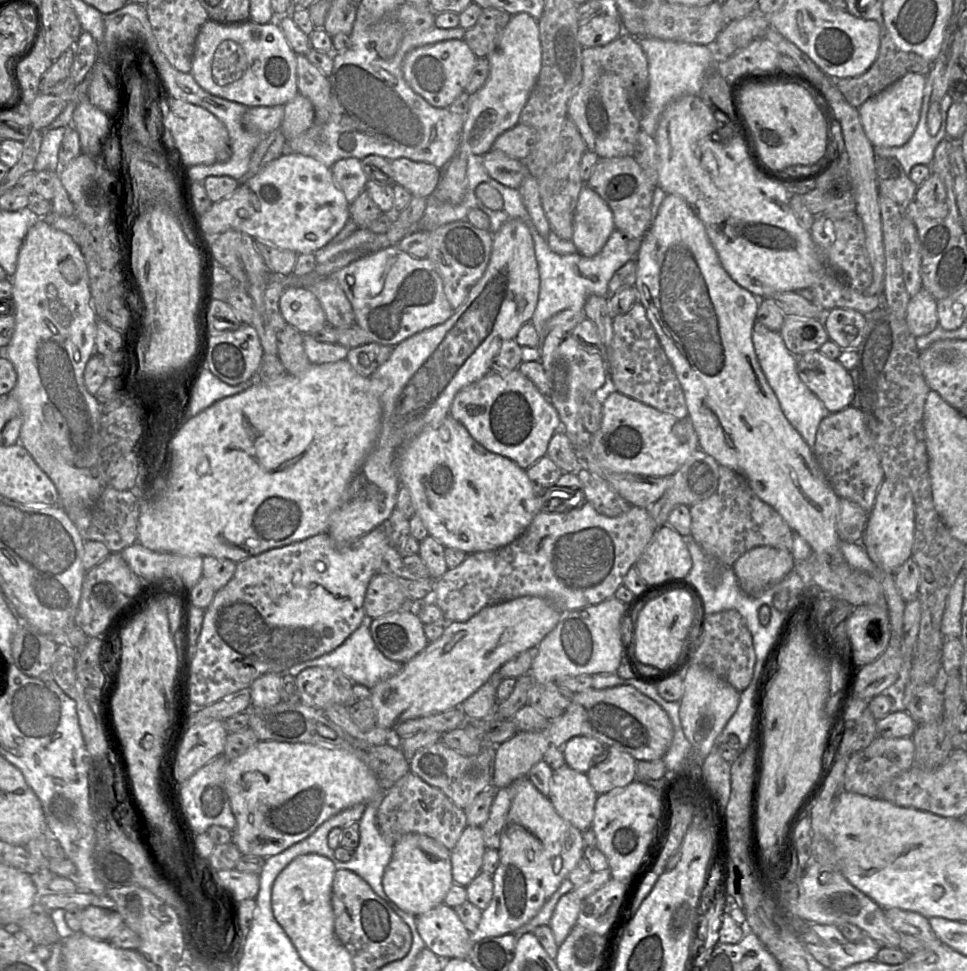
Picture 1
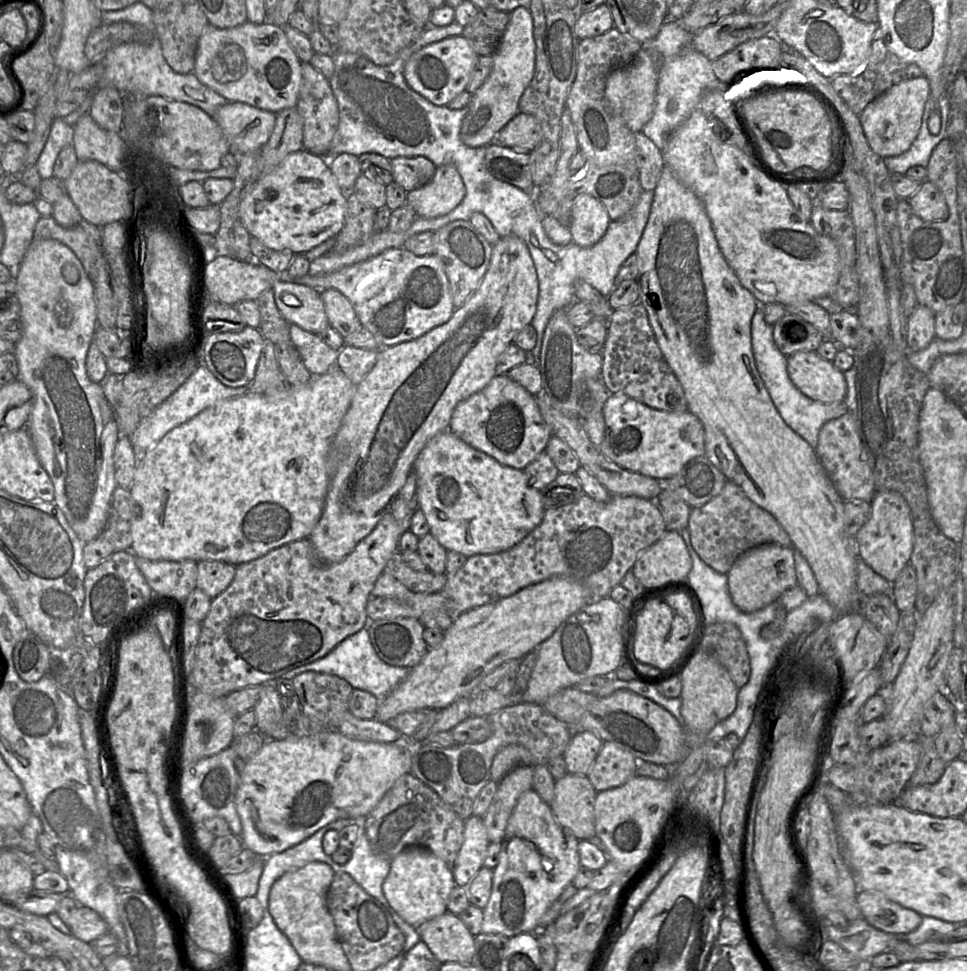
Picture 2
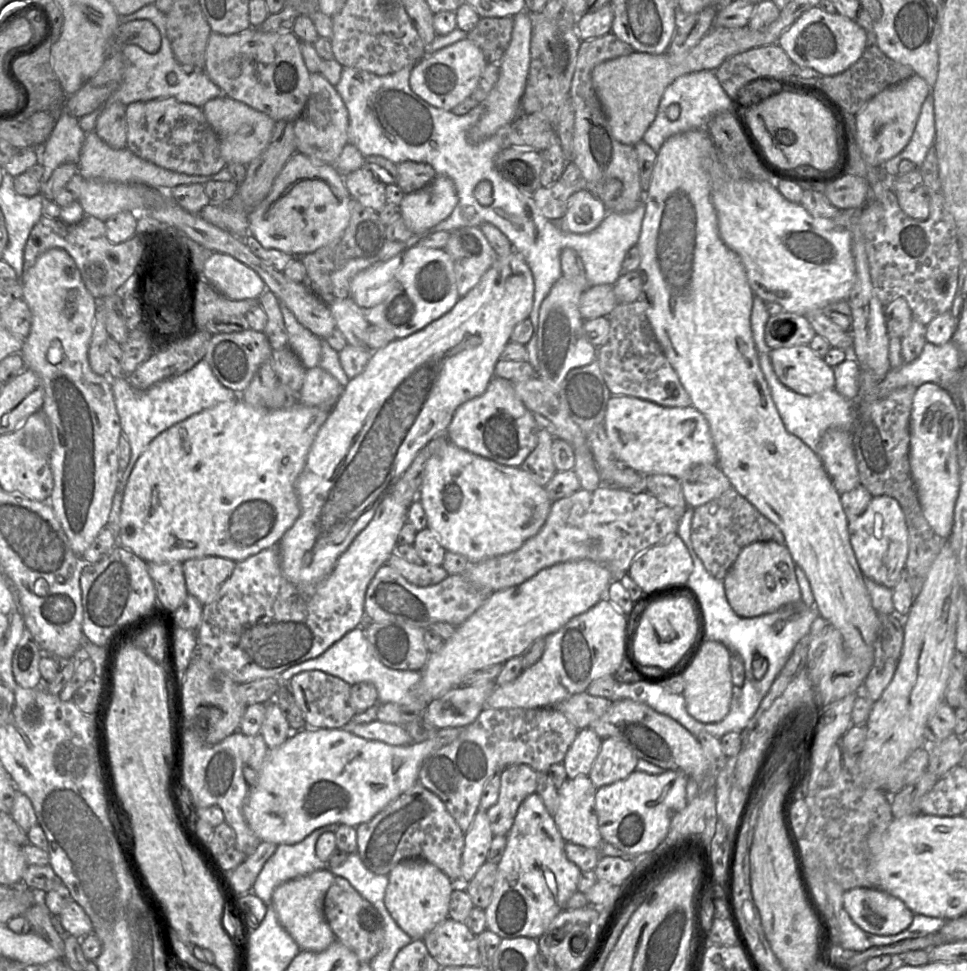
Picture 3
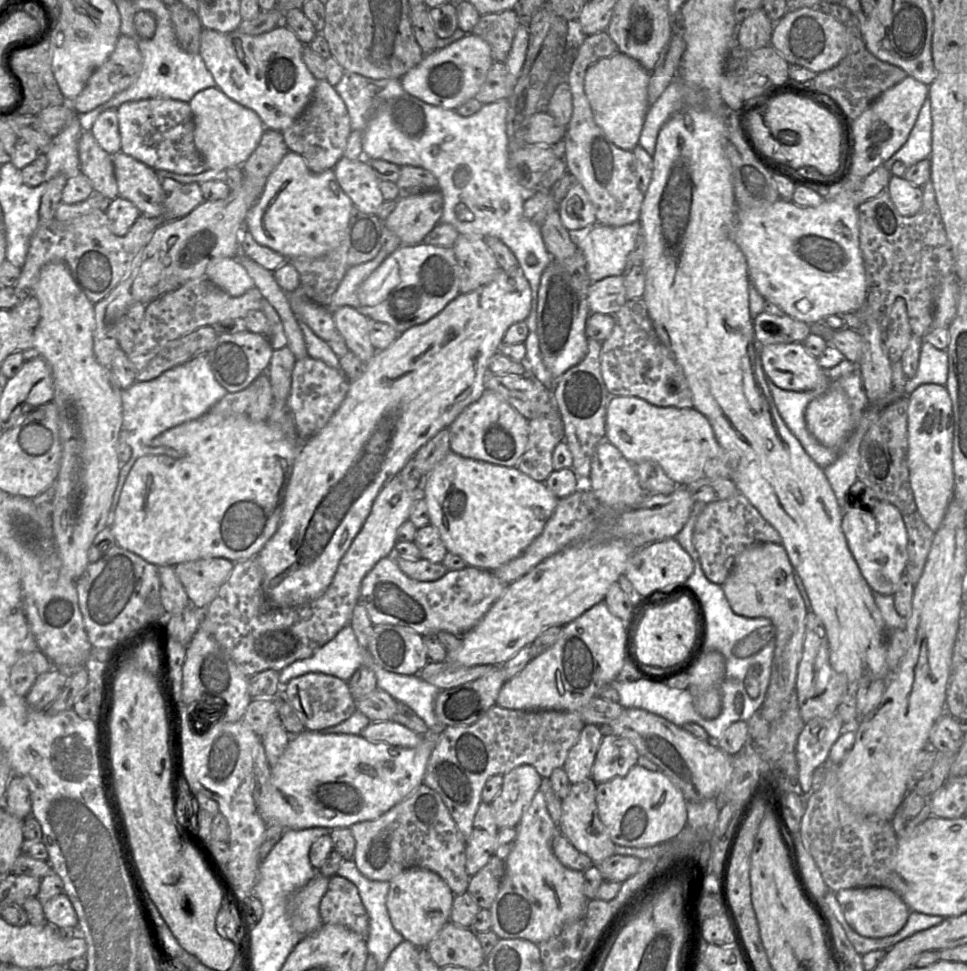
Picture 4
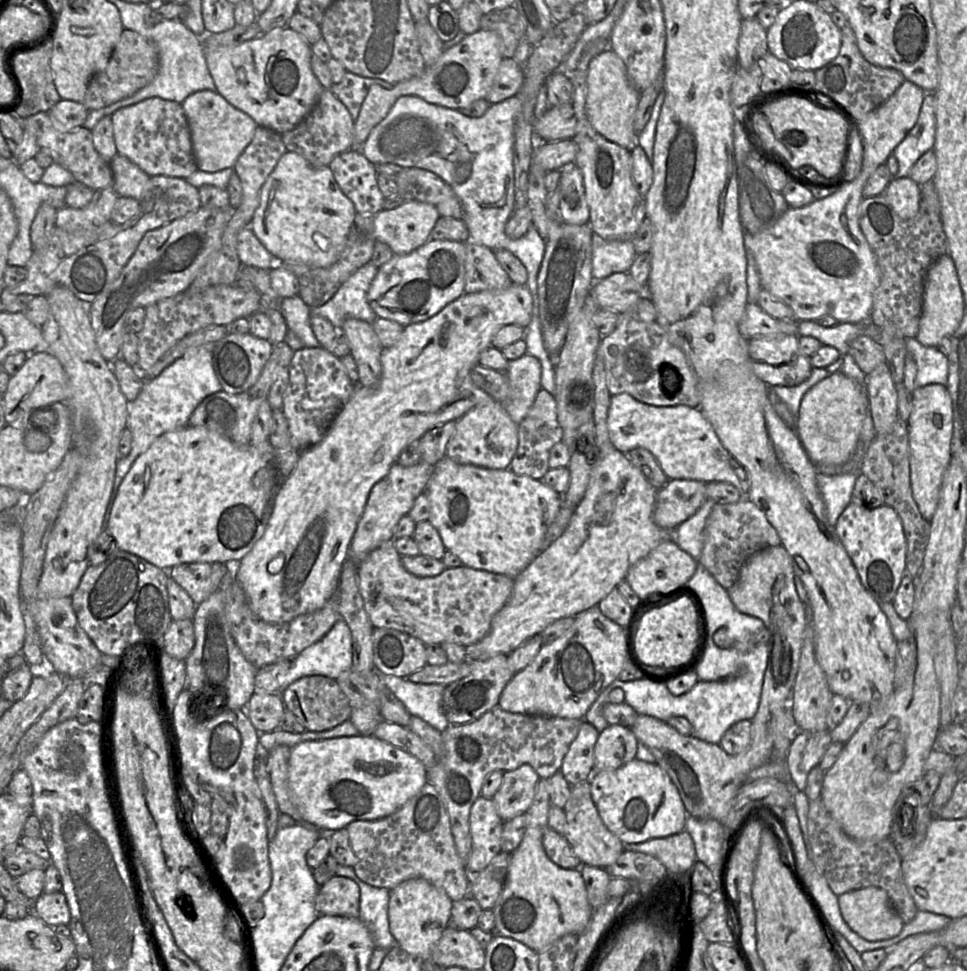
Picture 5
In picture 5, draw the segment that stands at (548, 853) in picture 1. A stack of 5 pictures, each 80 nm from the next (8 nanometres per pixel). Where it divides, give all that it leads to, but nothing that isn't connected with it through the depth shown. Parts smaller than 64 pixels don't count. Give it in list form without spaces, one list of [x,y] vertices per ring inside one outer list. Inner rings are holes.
[[[540,778],[532,804],[525,812],[527,828],[516,850],[511,853],[504,888],[492,909],[495,932],[517,940],[532,950],[545,950],[557,939],[567,935],[580,935],[593,913],[580,869],[564,869],[547,856],[542,837],[548,827],[550,797],[548,780]]]

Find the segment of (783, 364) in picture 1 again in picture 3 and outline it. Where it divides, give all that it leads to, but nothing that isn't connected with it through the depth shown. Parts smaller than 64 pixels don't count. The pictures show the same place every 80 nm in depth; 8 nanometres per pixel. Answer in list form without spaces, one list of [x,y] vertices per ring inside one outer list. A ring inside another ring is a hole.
[[[754,295],[751,311],[751,328],[754,343],[758,352],[759,365],[768,384],[771,396],[786,429],[799,437],[806,445],[817,453],[822,436],[829,429],[851,431],[856,419],[856,402],[841,395],[836,388],[826,389],[812,395],[802,395],[786,387],[777,377],[770,359],[771,348],[765,342],[765,325],[770,317],[765,301]]]

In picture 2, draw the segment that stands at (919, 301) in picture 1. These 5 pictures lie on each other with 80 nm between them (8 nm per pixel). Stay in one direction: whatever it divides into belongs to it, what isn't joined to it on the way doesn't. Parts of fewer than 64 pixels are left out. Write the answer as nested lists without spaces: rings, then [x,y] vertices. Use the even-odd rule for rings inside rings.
[[[918,304],[907,319],[907,348],[910,352],[923,350],[935,337],[935,313]]]

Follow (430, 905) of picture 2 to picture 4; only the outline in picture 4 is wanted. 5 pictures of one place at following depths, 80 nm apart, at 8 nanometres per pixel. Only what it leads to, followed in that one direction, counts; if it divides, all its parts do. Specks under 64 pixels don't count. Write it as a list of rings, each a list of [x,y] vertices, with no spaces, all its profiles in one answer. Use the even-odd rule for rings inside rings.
[[[411,867],[390,882],[386,907],[394,929],[405,941],[426,948],[429,942],[450,921],[454,894],[436,873],[420,867]]]

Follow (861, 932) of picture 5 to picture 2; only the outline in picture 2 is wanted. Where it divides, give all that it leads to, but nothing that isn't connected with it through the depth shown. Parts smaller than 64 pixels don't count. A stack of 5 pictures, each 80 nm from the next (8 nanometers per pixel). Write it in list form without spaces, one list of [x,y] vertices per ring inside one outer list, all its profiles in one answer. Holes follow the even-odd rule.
[[[858,890],[856,902],[867,923],[885,933],[909,933],[922,921],[923,916],[916,911],[905,908],[877,892]]]

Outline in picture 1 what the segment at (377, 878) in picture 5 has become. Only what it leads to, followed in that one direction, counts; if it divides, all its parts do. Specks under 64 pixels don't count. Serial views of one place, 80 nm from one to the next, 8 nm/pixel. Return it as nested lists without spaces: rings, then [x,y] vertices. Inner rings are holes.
[[[410,771],[379,799],[377,824],[388,837],[407,833],[423,834],[452,851],[467,826],[467,817],[466,811],[457,807],[441,790],[427,784]]]

